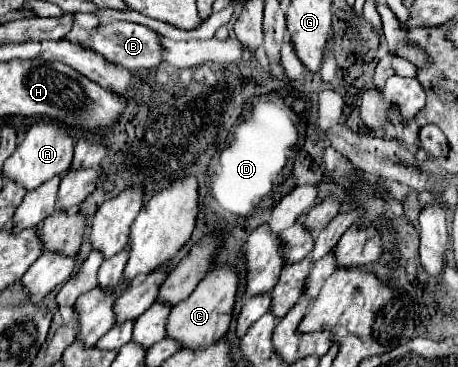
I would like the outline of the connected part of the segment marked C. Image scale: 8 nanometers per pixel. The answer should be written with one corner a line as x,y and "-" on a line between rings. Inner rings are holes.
219,267
209,271
201,279
197,289
185,301
177,303
171,309
167,319
167,337
177,341
181,349
203,349
223,339
233,317
235,293
237,293
237,273
231,267

